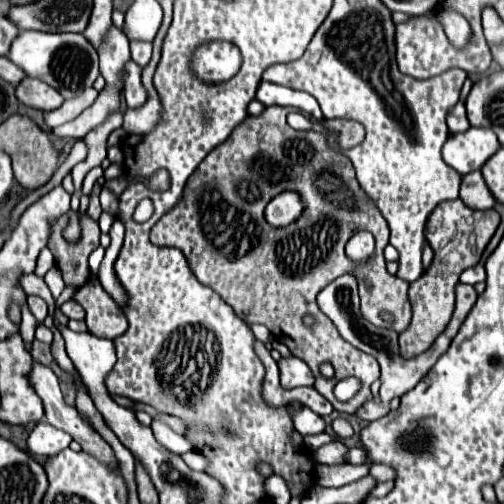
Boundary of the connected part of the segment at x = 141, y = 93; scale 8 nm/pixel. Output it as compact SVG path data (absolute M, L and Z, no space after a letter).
M134 61L126 63L126 83L122 85L122 95L126 97L128 107L140 107L146 101L146 91L140 81L142 67L136 65Z

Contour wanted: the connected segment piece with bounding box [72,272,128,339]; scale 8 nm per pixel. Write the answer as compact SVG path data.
M90 273L86 287L80 287L72 297L78 301L86 311L86 325L88 331L98 337L116 339L128 329L128 321L122 315L118 303L102 289L97 276Z

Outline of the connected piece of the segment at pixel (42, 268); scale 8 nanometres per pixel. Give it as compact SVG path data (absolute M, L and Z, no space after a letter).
M42 249L42 255L38 257L38 267L34 269L34 273L38 277L44 277L50 267L54 267L54 257L52 257L52 253L48 249Z

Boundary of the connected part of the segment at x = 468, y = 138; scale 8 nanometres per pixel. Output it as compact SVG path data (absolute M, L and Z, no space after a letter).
M470 127L460 135L450 135L442 147L442 159L458 173L480 169L496 151L500 143L494 131Z

